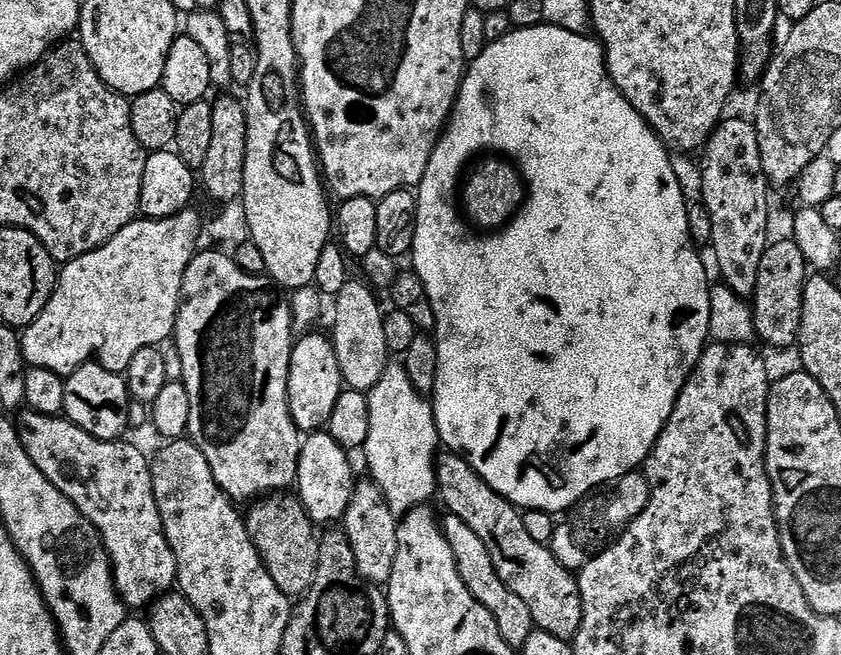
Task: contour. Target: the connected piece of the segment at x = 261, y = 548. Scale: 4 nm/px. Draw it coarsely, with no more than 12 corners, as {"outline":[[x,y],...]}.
{"outline":[[295,495],[246,512],[249,538],[276,592],[300,598],[322,548]]}

